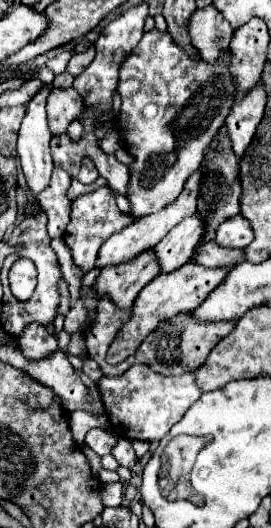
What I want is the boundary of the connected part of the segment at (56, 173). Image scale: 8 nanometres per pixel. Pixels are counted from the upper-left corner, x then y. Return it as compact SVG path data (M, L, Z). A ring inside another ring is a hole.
M53 168L51 184L39 192L39 206L49 216L47 232L51 238L63 236L67 228L67 220L71 220L71 200L67 190L71 186L71 176L63 172L63 168Z

